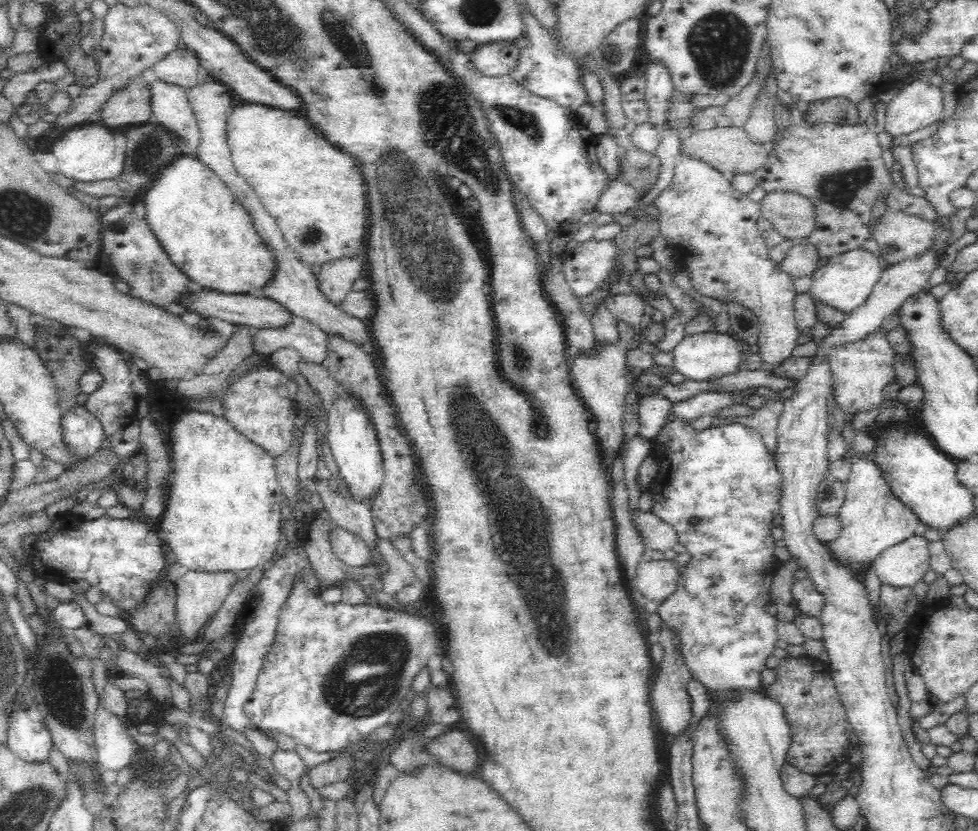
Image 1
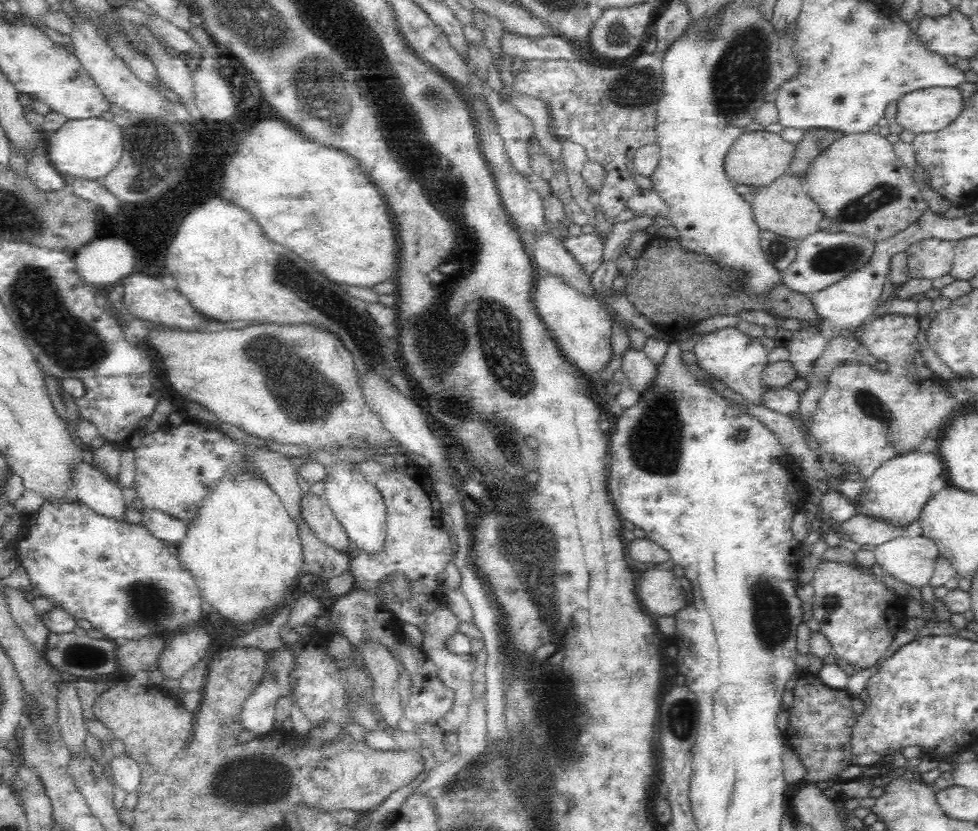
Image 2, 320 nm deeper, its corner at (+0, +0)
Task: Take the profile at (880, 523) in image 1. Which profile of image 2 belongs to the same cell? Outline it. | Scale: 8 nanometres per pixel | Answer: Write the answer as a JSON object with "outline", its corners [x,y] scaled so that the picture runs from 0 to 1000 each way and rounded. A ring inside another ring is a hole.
{"outline":[[[928,544],[910,551],[897,561],[888,575],[883,575],[882,586],[875,599],[879,617],[900,626],[910,634],[924,637],[941,621],[941,613],[947,604],[957,575],[966,575],[965,563],[959,546]]]}

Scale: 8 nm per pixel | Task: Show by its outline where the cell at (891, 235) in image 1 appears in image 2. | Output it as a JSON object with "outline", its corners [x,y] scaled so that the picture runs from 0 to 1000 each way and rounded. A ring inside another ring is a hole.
{"outline":[[[947,285],[930,294],[928,301],[924,301],[927,326],[930,336],[959,335],[970,327],[974,312],[974,296],[972,290],[957,285]]]}

